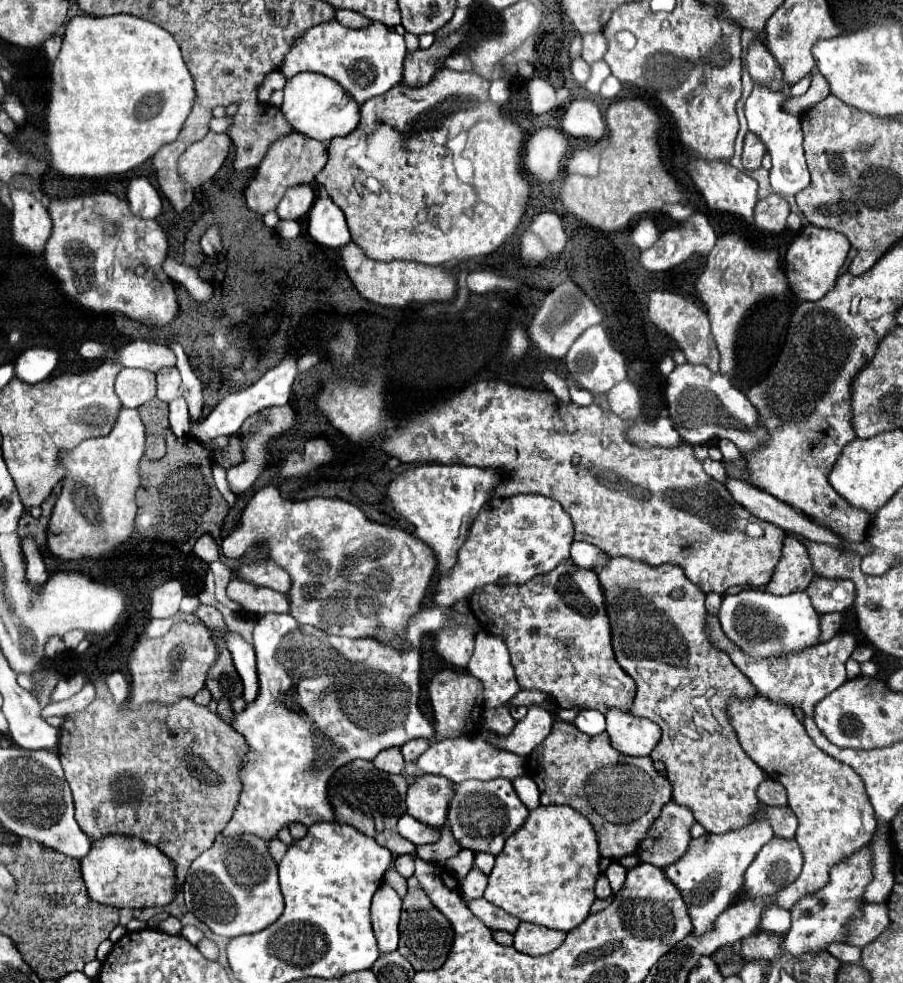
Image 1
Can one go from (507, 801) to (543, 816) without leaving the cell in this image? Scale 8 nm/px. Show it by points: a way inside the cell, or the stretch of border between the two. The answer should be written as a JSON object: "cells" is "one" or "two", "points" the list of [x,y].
{"cells":"two","points":[[495,857],[503,851],[507,838],[510,838],[517,830],[520,830],[521,826],[527,822],[530,811]]}

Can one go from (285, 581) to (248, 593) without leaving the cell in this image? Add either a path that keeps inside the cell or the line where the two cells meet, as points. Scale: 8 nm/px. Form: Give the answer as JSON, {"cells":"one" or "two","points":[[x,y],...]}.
{"cells":"two","points":[[235,576],[239,577],[240,579],[243,579],[244,581],[252,582],[257,586],[271,588],[271,590],[276,590],[277,592],[287,594]]}

